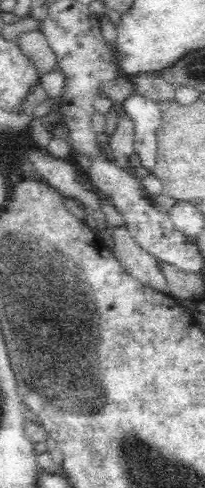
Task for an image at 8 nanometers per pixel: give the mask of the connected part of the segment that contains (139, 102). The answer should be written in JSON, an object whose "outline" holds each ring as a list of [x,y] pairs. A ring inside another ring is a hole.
{"outline":[[[133,93],[119,109],[134,123],[133,153],[139,157],[142,166],[151,170],[158,151],[155,128],[159,127],[159,110],[156,102]]]}

